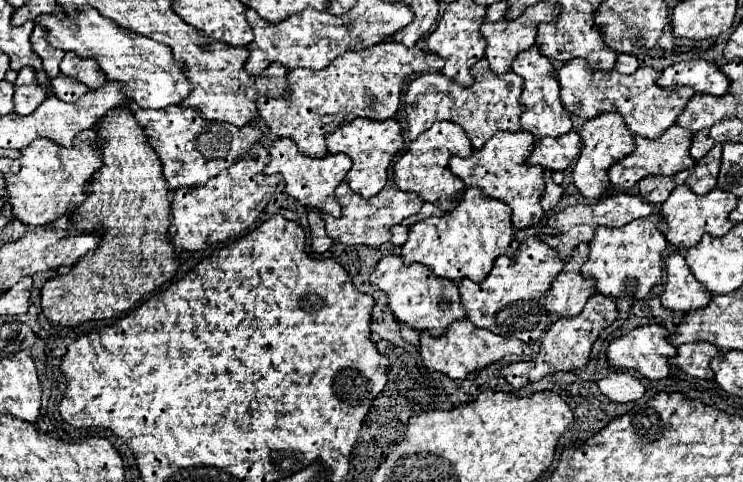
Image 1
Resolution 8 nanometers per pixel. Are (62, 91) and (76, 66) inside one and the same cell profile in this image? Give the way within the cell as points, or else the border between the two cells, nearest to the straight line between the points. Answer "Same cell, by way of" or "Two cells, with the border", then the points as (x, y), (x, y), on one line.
Two cells, with the border (61, 72), (64, 75), (69, 75), (70, 77), (72, 77), (72, 79), (76, 79), (76, 81), (83, 83), (86, 87), (88, 87), (89, 90)

